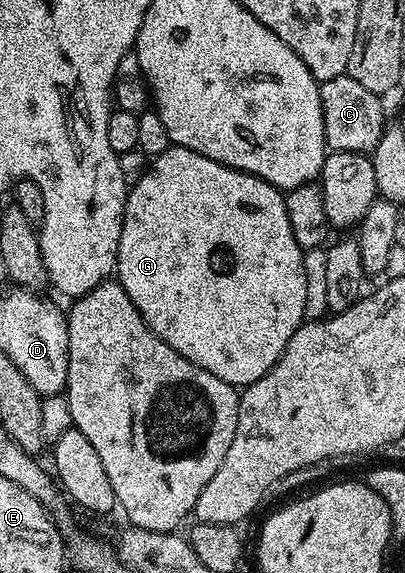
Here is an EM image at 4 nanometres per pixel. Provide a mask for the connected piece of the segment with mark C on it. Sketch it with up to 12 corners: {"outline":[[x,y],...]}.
{"outline":[[346,73],[320,83],[326,147],[366,155],[387,125]]}

